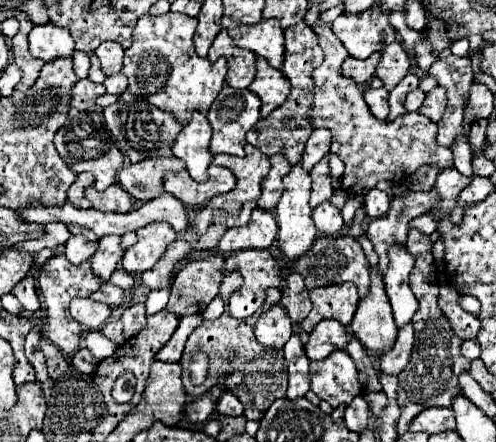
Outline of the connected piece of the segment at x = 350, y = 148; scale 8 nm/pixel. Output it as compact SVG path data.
M318 20L312 30L318 34L320 48L324 50L324 62L314 70L314 108L310 114L312 128L326 128L332 132L332 152L346 164L342 176L342 188L348 196L362 196L372 190L380 180L404 182L420 166L452 168L452 150L436 144L438 126L418 112L402 114L400 118L388 122L378 120L362 98L360 86L352 78L340 74L342 62L348 58L344 44L334 36L330 24Z

